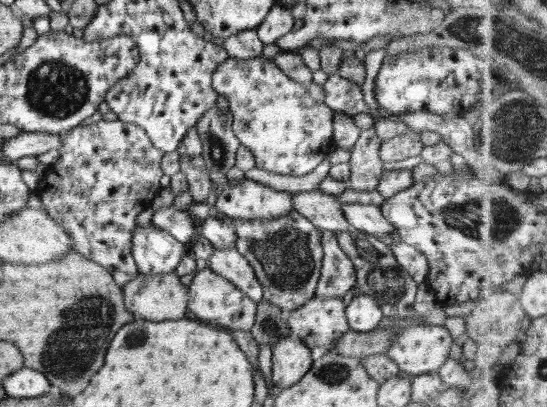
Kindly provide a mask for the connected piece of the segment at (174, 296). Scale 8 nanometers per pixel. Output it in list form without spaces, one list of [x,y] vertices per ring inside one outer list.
[[[176,272],[160,275],[138,273],[132,281],[124,283],[122,291],[124,292],[126,310],[138,315],[138,317],[142,317],[142,319],[166,322],[190,317],[188,286],[180,282],[180,276]]]

